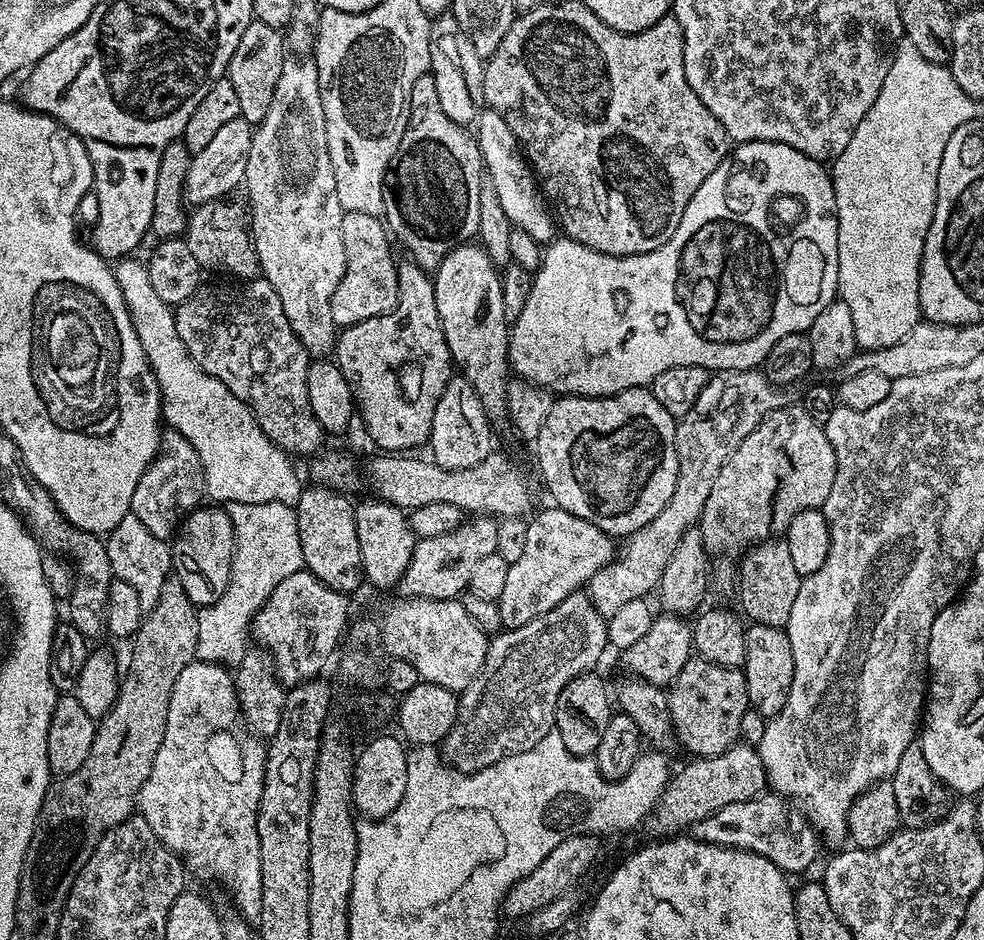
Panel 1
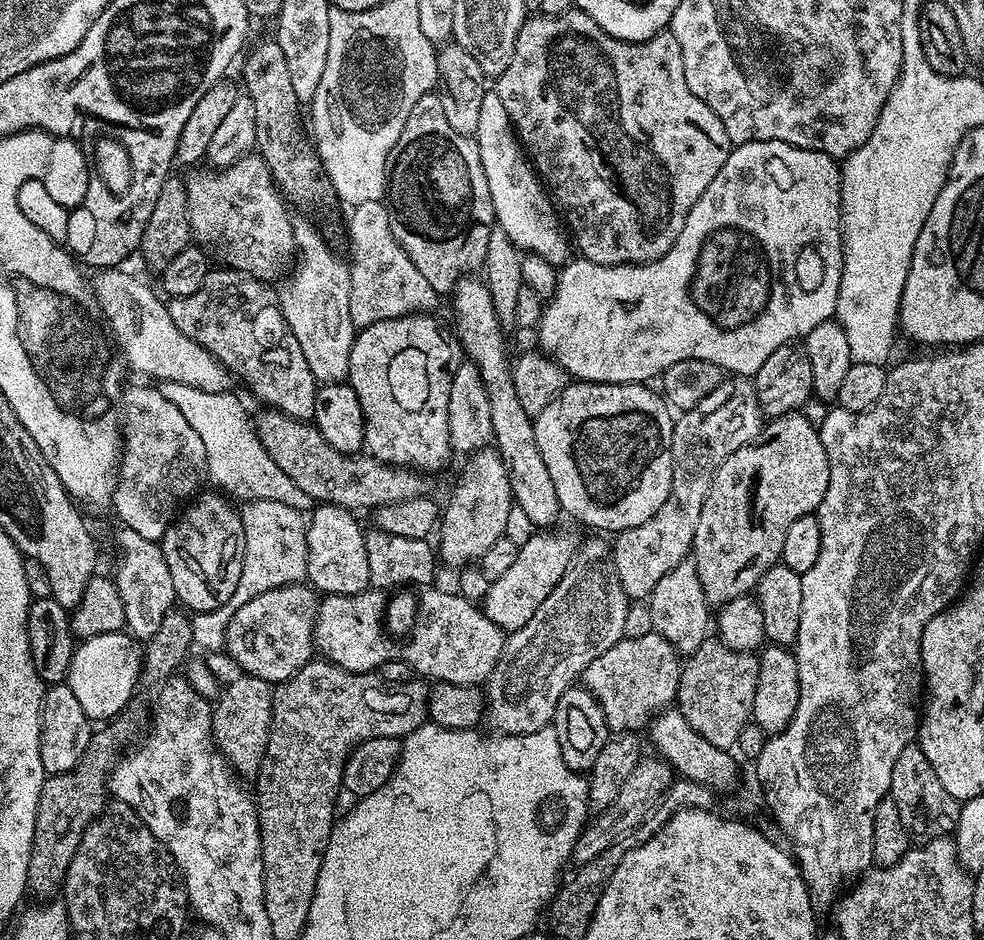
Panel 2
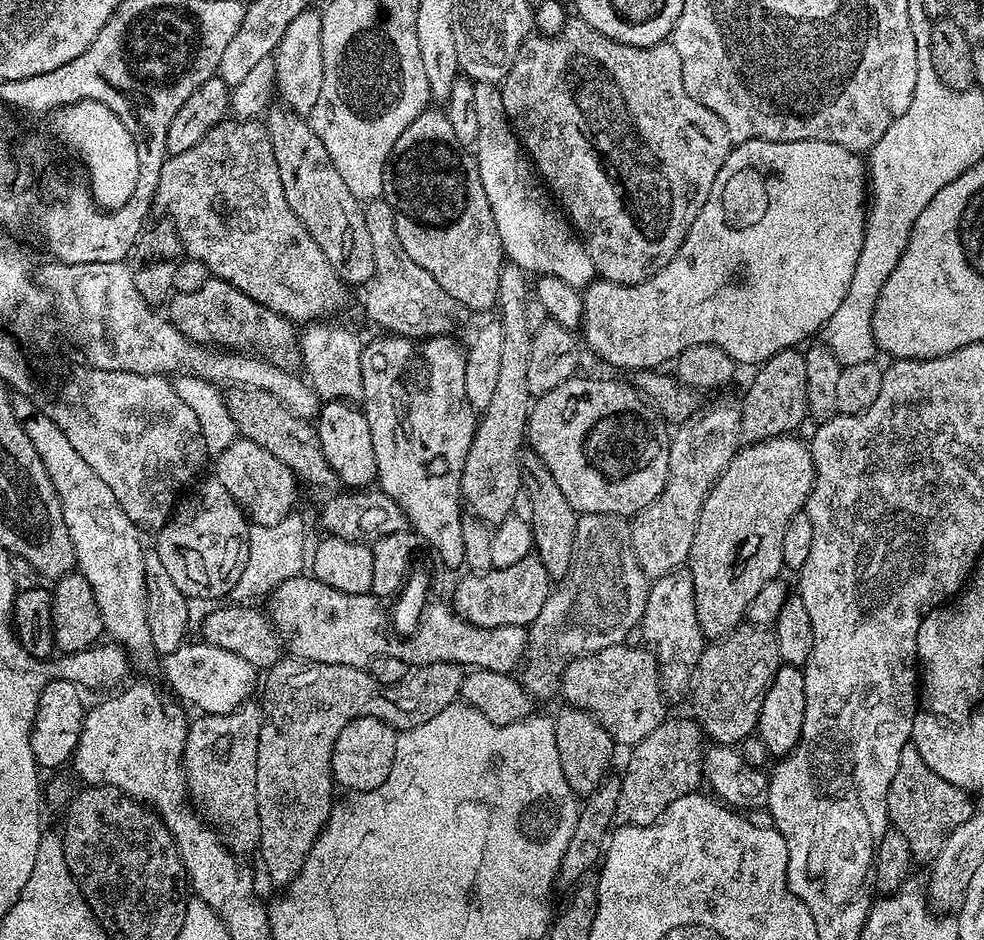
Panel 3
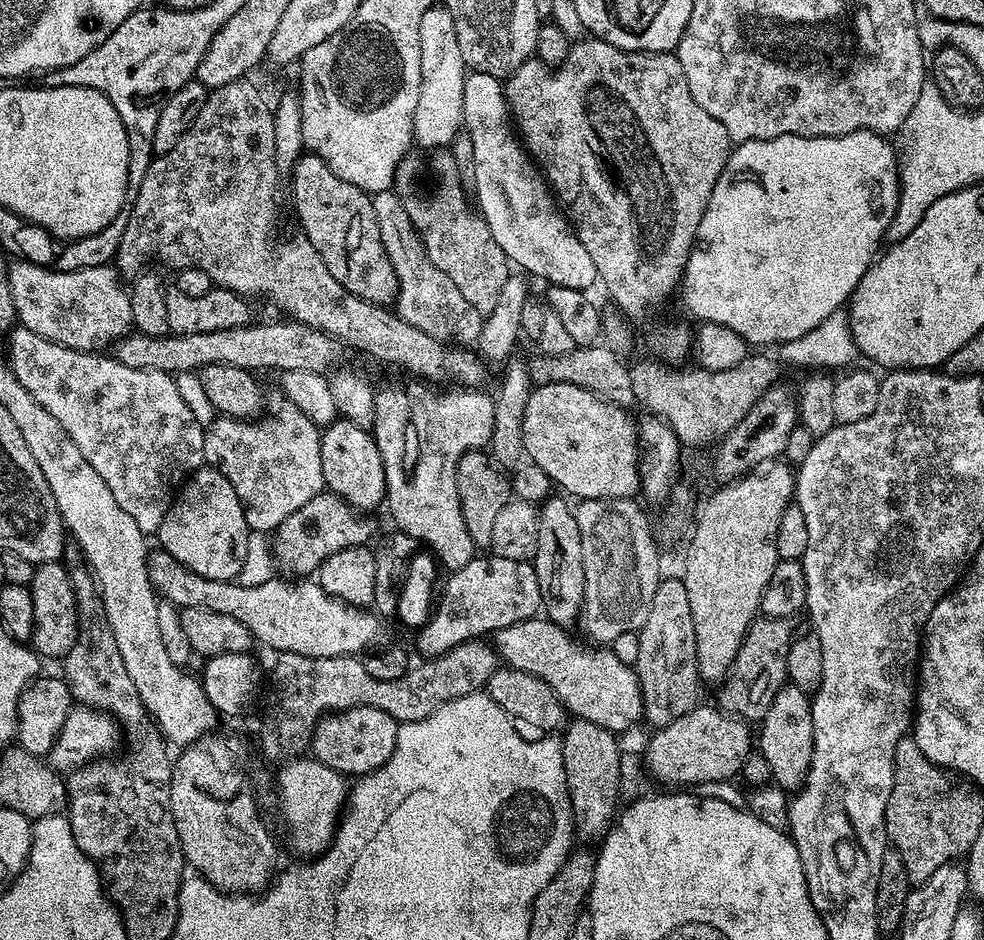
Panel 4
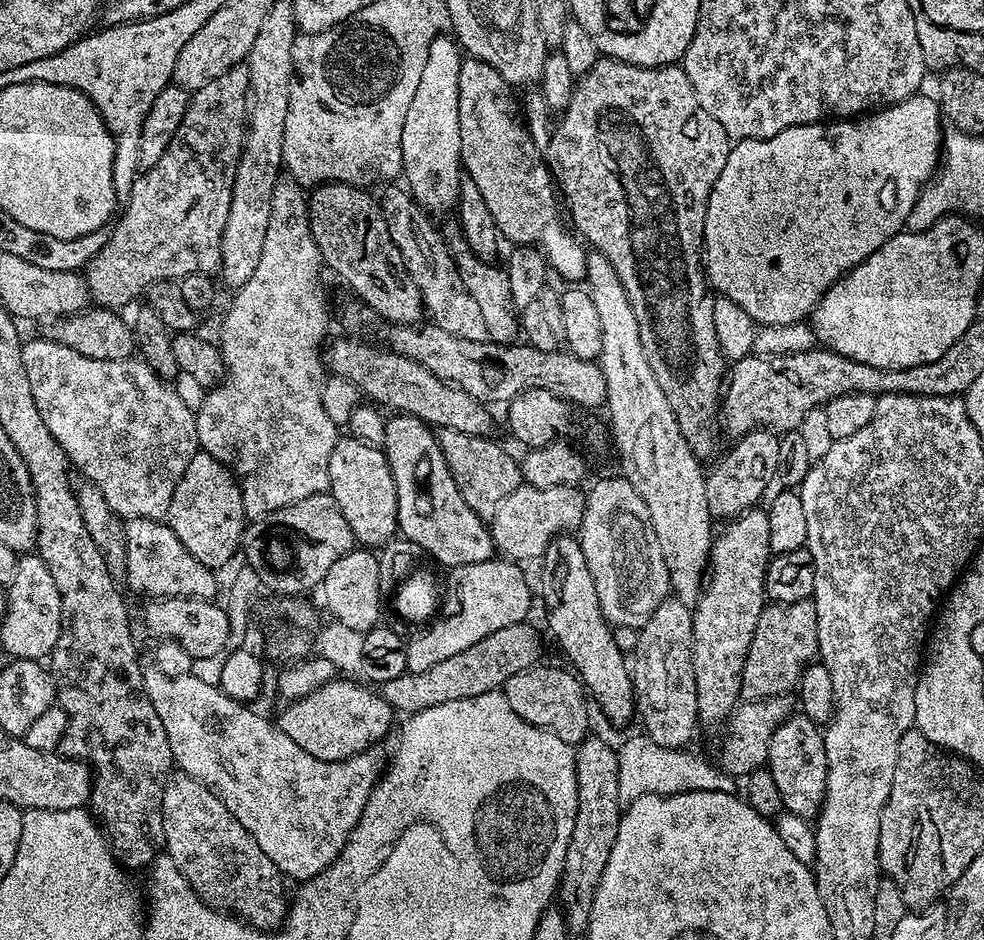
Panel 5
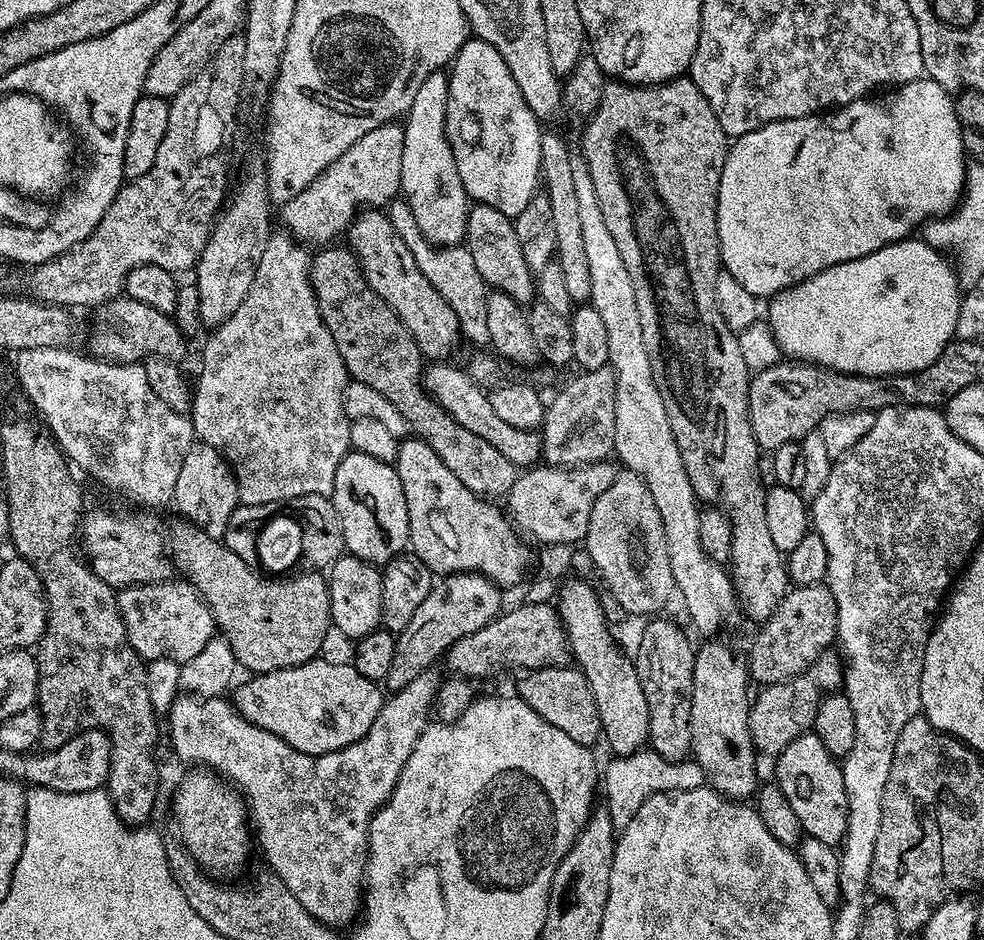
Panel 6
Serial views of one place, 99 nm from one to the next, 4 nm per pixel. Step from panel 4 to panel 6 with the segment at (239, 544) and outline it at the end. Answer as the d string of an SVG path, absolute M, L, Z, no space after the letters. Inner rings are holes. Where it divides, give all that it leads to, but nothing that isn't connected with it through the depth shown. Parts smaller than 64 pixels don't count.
M194 442L190 450L186 450L186 458L182 458L182 470L178 473L178 486L174 486L172 495L174 508L181 512L183 519L201 528L207 536L220 538L228 531L230 514L234 514L240 503L236 475L226 458L214 446Z

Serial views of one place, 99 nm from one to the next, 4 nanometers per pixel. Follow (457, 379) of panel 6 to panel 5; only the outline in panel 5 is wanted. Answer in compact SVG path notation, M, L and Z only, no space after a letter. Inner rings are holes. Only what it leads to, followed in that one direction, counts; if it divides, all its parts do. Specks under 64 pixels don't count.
M334 340L326 348L327 371L331 375L341 376L350 382L354 382L354 386L373 405L379 406L384 410L393 408L391 411L396 414L416 416L436 430L449 428L450 430L462 430L462 434L470 434L471 436L491 437L493 435L492 416L488 413L491 412L489 405L480 404L474 398L470 398L470 394L466 394L466 390L462 390L460 385L447 384L442 378L430 374L430 370L426 370L424 364L414 362L405 356L399 356L397 352L391 350L383 352L382 349L375 348L372 344L363 344L360 340Z

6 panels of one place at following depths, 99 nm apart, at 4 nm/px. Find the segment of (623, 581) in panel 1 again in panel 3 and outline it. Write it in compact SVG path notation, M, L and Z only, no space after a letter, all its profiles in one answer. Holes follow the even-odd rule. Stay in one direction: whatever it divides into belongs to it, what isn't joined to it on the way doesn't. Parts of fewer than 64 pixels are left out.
M736 402L720 404L709 412L701 411L671 433L666 486L631 521L634 558L645 576L665 576L687 565L690 546L694 546L694 530L698 530L698 518L708 492L735 458L740 443L740 404Z

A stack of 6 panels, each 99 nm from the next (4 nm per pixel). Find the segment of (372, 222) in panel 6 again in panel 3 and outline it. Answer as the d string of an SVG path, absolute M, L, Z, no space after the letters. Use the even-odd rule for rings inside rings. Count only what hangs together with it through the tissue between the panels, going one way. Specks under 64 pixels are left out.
M287 106L279 107L269 107L266 123L286 202L290 202L290 210L298 214L302 226L318 242L318 250L326 254L326 262L330 262L340 279L349 286L363 286L374 274L374 245L370 242L370 230L366 230L364 204L342 182L342 174L330 162L330 154L326 154L326 146L314 134L311 123Z

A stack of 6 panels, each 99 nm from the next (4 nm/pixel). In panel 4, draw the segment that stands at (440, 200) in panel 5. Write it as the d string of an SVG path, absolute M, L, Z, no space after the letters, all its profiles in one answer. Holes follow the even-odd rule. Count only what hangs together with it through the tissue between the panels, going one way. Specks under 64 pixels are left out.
M437 6L422 14L420 53L422 86L418 86L418 106L414 106L412 139L421 149L444 150L462 132L462 90L466 75L462 50L458 47L458 34L454 30L454 18L448 8Z

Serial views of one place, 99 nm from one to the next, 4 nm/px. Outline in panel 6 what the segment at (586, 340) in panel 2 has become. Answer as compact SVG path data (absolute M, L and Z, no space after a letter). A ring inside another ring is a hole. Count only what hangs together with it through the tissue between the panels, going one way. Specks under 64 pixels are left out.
M927 78L893 87L883 94L872 94L862 100L841 104L839 108L823 114L764 124L758 130L750 130L750 134L735 137L722 166L722 178L718 186L718 242L723 271L738 278L738 282L742 282L750 294L758 298L771 298L783 288L792 288L830 266L874 254L874 250L882 250L882 246L909 239L927 220L948 215L964 191L965 171L966 153L953 97L942 86L938 86L938 82Z

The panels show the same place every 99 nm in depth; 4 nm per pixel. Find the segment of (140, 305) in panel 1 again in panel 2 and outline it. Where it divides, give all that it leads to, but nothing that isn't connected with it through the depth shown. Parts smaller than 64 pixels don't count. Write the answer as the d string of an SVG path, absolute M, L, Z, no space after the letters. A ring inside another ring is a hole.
M172 381L161 383L159 390L166 394L166 398L170 398L170 402L174 402L174 406L178 406L178 410L182 410L186 422L190 422L190 426L194 426L194 431L198 433L198 438L202 438L202 446L206 446L208 459L207 479L213 480L221 493L229 497L237 496L240 502L282 502L283 505L293 507L300 513L311 513L314 502L310 494L298 490L298 486L294 486L294 482L290 482L290 478L286 478L286 474L282 474L282 470L274 466L274 458L266 454L266 446L262 446L258 438L253 417L248 417L243 402L236 394L207 392Z

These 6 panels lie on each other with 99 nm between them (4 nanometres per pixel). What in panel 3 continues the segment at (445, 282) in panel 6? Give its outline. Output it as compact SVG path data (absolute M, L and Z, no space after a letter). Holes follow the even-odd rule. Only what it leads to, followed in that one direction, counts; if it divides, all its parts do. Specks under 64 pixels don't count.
M382 198L364 204L366 230L370 230L370 242L374 245L374 274L363 285L364 312L385 333L393 336L409 336L412 340L427 340L430 336L446 336L455 333L466 310L398 242L398 230L394 226L394 210Z

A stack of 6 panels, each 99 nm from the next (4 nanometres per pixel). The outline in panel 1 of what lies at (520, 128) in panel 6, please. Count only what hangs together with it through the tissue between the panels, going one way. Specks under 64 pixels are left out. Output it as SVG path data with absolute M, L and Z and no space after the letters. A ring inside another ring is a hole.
M485 107L474 125L474 139L480 148L480 159L487 181L497 191L498 199L502 201L502 210L506 218L510 218L512 227L526 230L526 234L530 234L530 238L534 238L541 246L551 244L558 232L557 221L546 203L536 173L532 171L528 157L518 138L514 138L514 130L510 130L506 118L502 118L502 114L493 108Z

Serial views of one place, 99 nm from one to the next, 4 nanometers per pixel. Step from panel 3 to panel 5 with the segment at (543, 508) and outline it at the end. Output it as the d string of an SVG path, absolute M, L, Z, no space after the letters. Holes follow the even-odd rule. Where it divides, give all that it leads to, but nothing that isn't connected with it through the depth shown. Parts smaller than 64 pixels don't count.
M561 534L548 543L542 557L544 564L544 612L548 615L548 628L556 639L558 647L564 651L567 663L580 677L587 695L600 707L600 712L612 724L628 724L637 715L636 691L632 685L632 674L626 654L615 642L613 625L602 614L602 606L598 606L598 590L594 590L594 577L590 574L590 566L586 566L586 554L582 554L579 539L572 534Z

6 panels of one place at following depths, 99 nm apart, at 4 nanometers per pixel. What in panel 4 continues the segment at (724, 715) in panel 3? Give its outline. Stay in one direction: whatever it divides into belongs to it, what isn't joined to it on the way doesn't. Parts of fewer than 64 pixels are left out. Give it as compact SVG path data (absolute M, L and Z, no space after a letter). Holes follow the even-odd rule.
M764 616L753 620L744 635L742 646L734 658L728 677L719 685L719 707L729 716L735 716L745 722L759 722L764 719L766 710L770 710L770 702L774 702L774 694L783 688L787 678L786 654L790 654L793 621L776 620L772 616Z

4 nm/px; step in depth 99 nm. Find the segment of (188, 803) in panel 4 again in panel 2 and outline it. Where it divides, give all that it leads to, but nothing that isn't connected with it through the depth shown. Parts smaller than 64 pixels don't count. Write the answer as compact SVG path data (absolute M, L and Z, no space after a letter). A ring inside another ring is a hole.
M236 674L225 688L223 685L215 701L212 710L212 738L216 750L228 759L228 765L232 767L233 773L255 774L262 766L266 742L270 738L272 690L273 685L267 684L262 678Z

